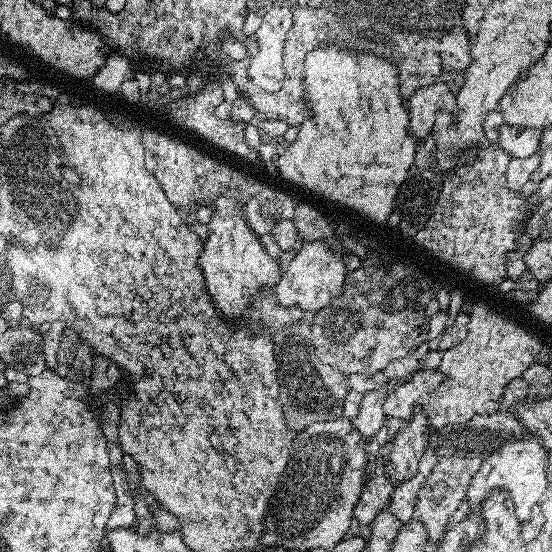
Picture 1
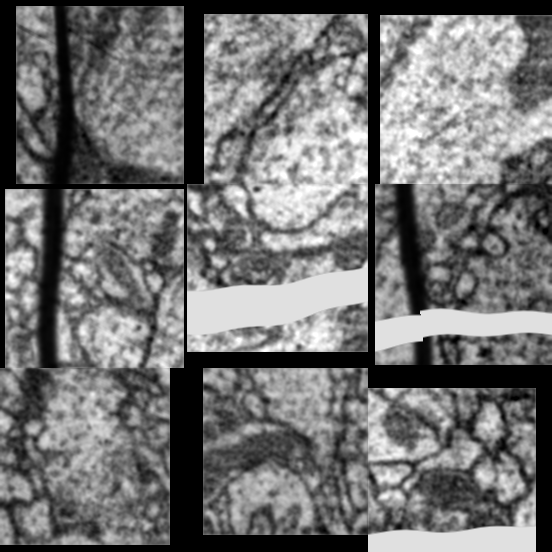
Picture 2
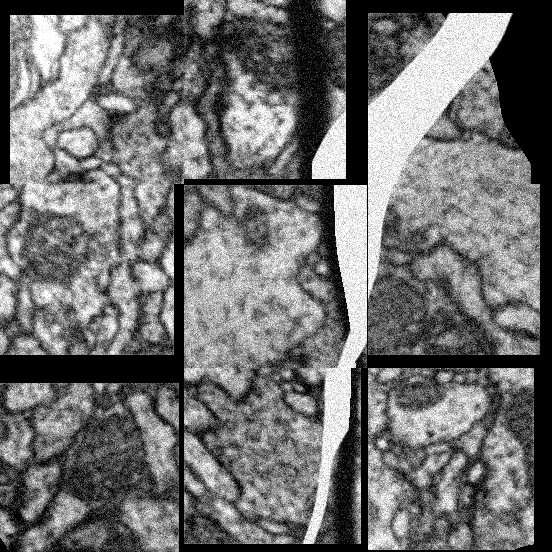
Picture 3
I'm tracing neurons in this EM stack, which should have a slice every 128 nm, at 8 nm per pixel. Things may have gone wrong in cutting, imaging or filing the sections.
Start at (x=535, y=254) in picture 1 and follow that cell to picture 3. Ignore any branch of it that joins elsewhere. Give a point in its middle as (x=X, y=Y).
(x=28, y=388)

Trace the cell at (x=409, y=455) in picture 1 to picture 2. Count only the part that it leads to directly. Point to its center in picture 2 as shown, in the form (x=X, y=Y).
(x=366, y=489)

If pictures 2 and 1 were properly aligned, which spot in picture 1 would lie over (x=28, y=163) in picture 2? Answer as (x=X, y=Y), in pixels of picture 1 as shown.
(x=367, y=514)

